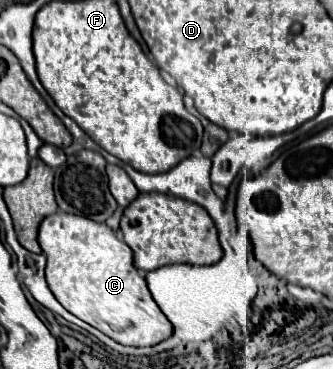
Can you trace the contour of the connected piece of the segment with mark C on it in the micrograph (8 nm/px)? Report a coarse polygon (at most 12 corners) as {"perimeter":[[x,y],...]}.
{"perimeter":[[56,212],[38,242],[74,316],[124,346],[172,334],[106,224]]}

